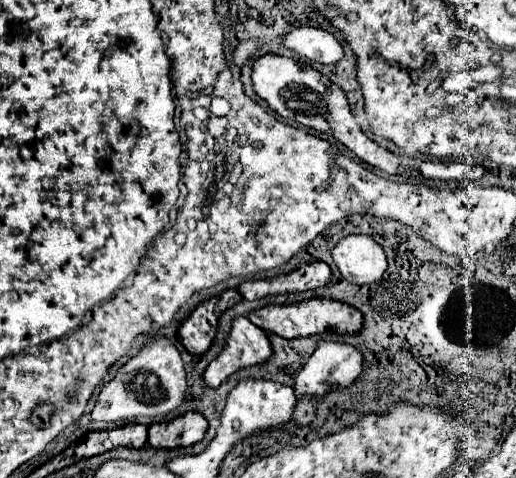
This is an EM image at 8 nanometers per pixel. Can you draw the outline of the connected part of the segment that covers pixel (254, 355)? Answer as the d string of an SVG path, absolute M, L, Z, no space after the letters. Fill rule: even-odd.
M235 317L225 347L209 363L203 379L209 387L219 387L237 369L263 363L267 357L271 357L267 333L253 325L247 317Z

